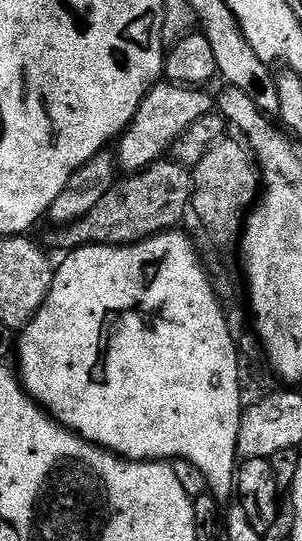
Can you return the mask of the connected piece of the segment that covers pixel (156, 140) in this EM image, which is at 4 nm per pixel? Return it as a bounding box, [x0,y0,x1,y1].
[118,81,213,173]

